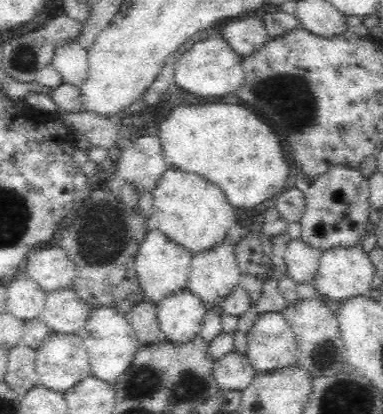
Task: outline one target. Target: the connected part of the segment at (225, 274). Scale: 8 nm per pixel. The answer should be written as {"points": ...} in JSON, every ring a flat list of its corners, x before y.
{"points":[[230,238,213,252,191,256,188,279,184,289,196,298,207,313,223,307,223,301,238,284,240,269,233,257]]}

